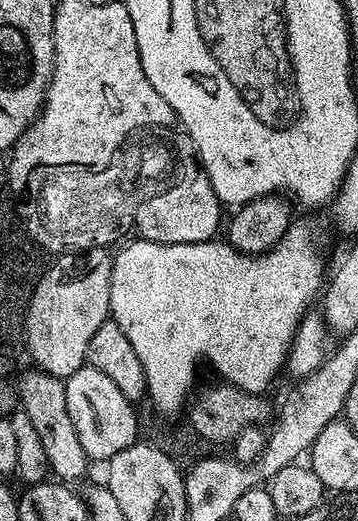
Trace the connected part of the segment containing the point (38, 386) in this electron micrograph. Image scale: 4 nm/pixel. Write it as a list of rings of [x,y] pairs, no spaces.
[[[33,370],[21,373],[17,381],[18,398],[21,411],[32,418],[32,426],[38,432],[40,443],[44,445],[44,454],[48,454],[48,468],[54,472],[59,481],[74,482],[86,472],[88,457],[84,454],[84,446],[80,446],[80,437],[76,435],[76,426],[72,426],[72,418],[68,418],[68,398],[65,383],[49,372]]]

